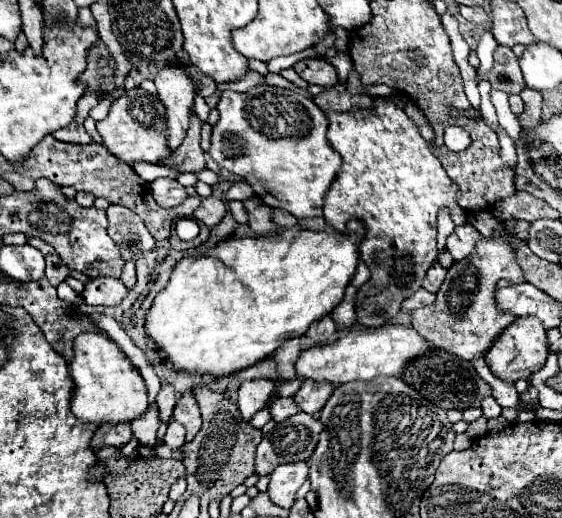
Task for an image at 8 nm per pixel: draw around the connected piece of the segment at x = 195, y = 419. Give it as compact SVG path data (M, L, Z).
M192 390L180 394L172 418L174 418L176 422L180 422L180 424L186 428L186 442L192 442L194 436L198 434L200 426L202 426L200 408L198 408L198 402L196 402Z

